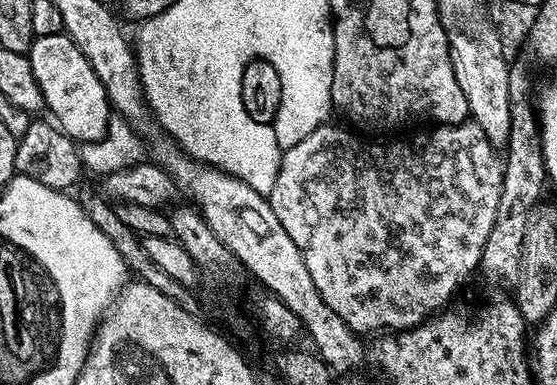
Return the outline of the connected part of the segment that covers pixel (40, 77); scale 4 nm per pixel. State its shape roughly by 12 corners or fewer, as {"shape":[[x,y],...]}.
{"shape":[[64,32],[26,55],[47,111],[79,143],[109,130],[112,107]]}

